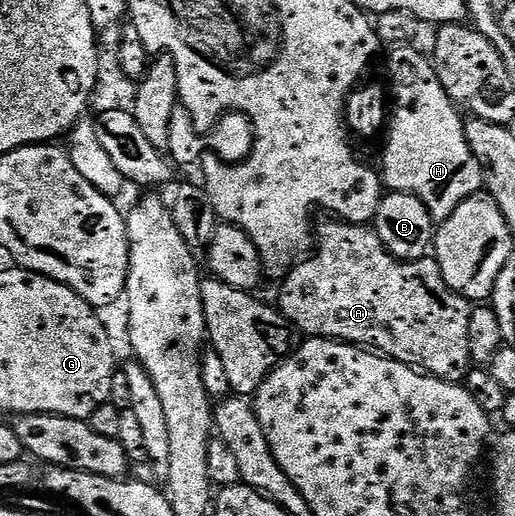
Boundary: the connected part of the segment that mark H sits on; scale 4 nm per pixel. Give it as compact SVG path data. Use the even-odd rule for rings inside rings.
M406 44L388 51L387 74L392 81L393 98L399 104L399 109L395 111L393 121L389 124L389 137L385 139L379 173L390 191L413 194L423 200L434 223L440 224L448 220L451 212L455 212L455 208L459 208L463 200L467 200L472 194L482 193L485 177L479 160L475 160L475 152L471 152L471 144L467 144L462 111L453 105L443 84L439 84L439 76L432 61L426 55L424 58L417 48L416 45Z

